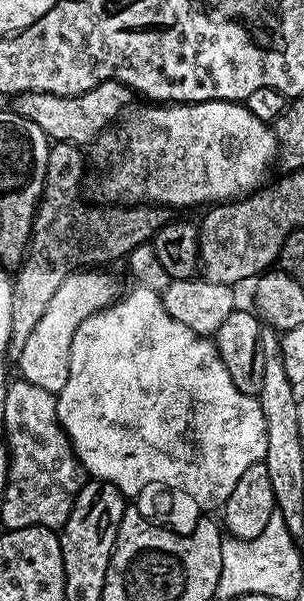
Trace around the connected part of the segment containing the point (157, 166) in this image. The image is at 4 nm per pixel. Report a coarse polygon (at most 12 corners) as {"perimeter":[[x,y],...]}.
{"perimeter":[[244,102],[145,105],[100,140],[109,205],[260,188],[274,128]]}

